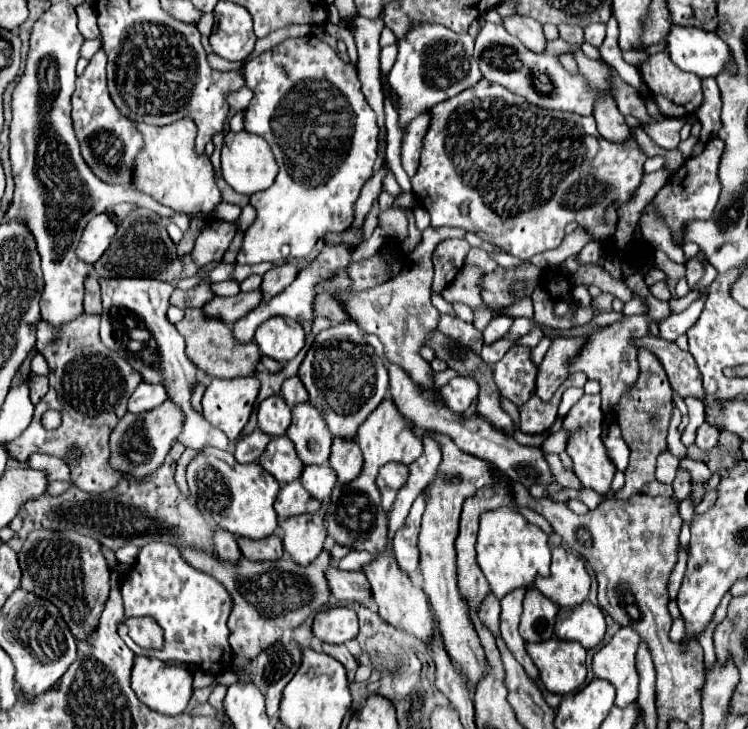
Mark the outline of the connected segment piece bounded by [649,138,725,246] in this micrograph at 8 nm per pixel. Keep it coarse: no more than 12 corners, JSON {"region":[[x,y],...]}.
{"region":[[707,142],[649,200],[683,244],[687,222],[711,218],[725,144]]}

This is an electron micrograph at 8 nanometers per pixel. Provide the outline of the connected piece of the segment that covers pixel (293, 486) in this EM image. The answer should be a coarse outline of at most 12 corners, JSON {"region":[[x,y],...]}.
{"region":[[299,480],[285,484],[275,500],[279,520],[315,514],[321,502]]}

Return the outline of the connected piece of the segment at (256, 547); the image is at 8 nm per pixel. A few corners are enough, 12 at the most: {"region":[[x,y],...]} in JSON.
{"region":[[277,534],[263,540],[239,538],[243,556],[279,560],[283,542]]}

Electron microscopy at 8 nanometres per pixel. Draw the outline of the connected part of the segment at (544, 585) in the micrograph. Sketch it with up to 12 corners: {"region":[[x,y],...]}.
{"region":[[553,550],[551,574],[535,588],[563,608],[585,602],[585,562]]}

